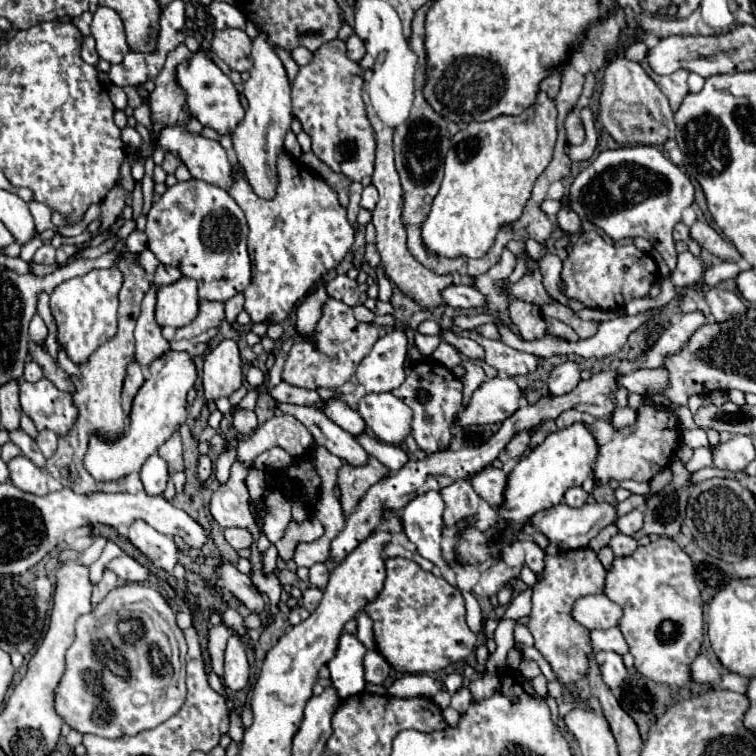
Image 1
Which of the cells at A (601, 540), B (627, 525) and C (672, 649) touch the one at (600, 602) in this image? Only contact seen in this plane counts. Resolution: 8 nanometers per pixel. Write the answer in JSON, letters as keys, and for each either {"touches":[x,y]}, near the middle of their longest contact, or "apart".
{"A":"apart","B":"apart","C":{"touches":[617,604]}}

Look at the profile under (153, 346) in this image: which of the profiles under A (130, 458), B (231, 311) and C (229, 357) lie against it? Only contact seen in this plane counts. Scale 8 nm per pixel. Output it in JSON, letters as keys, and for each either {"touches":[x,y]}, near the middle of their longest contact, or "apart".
{"A":{"touches":[156,358]},"B":"apart","C":"apart"}

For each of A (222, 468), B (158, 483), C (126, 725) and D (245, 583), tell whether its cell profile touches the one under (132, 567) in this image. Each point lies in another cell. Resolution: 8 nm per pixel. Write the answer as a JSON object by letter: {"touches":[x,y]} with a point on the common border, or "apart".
{"A":"apart","B":"apart","C":{"touches":[135,582]},"D":"apart"}

